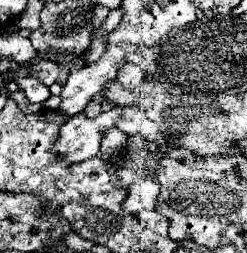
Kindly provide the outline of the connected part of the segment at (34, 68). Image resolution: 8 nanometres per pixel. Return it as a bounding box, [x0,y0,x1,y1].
[29,61,57,85]

